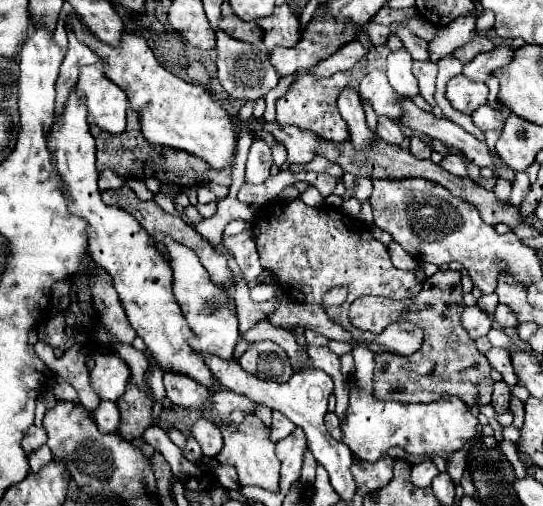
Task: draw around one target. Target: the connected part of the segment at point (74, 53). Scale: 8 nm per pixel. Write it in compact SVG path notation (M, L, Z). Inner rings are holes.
M67 30L67 36L69 36L69 48L67 48L67 54L65 54L65 60L61 64L59 78L57 78L57 104L55 104L55 116L57 118L63 114L67 98L69 98L69 92L77 84L79 70L83 66L87 66L87 64L97 64L99 62L97 54L93 50L89 50L75 36L73 30Z

